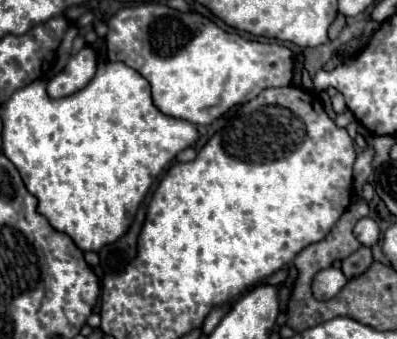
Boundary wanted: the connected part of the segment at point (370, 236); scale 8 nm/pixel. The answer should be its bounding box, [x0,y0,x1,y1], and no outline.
[354,217,380,247]

